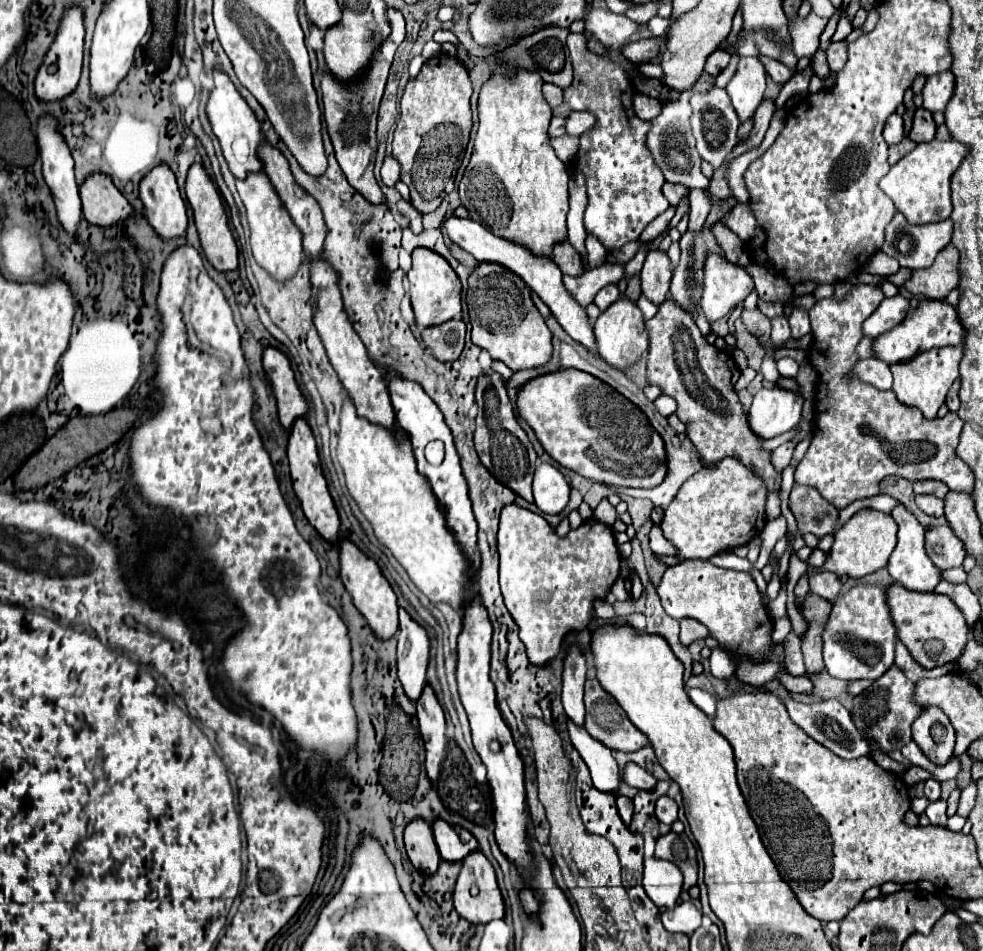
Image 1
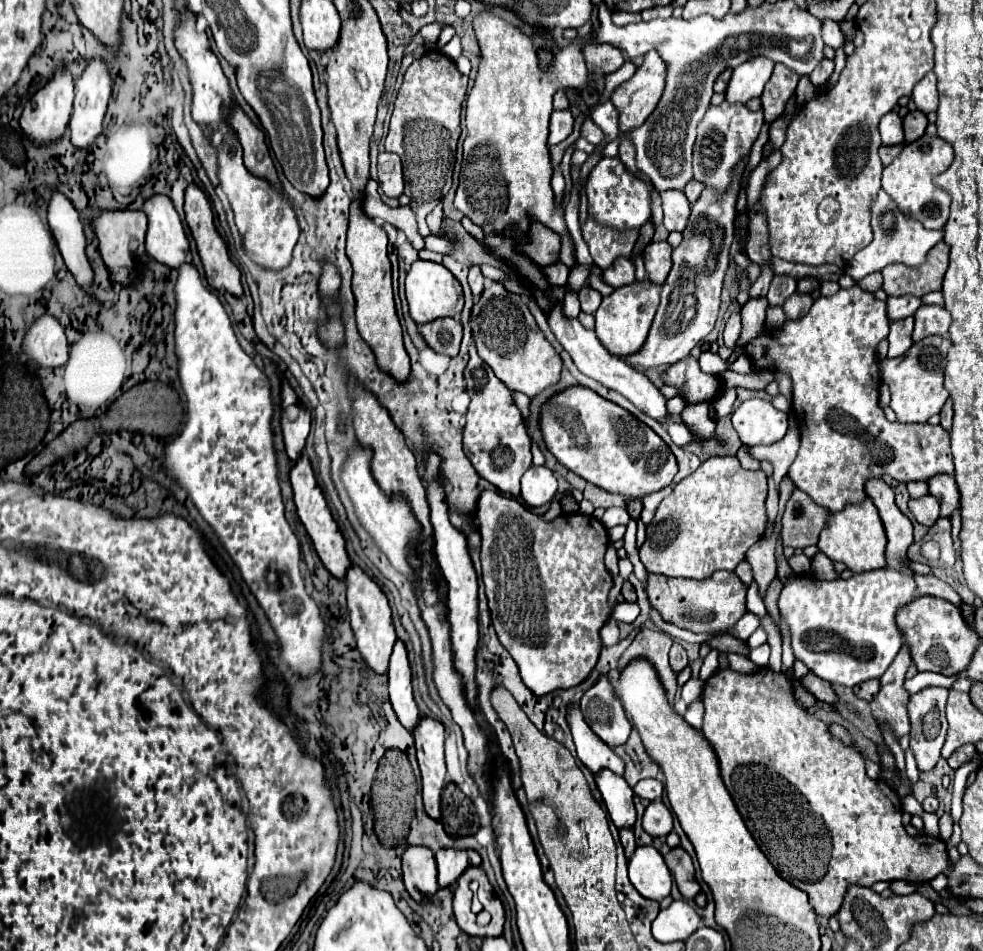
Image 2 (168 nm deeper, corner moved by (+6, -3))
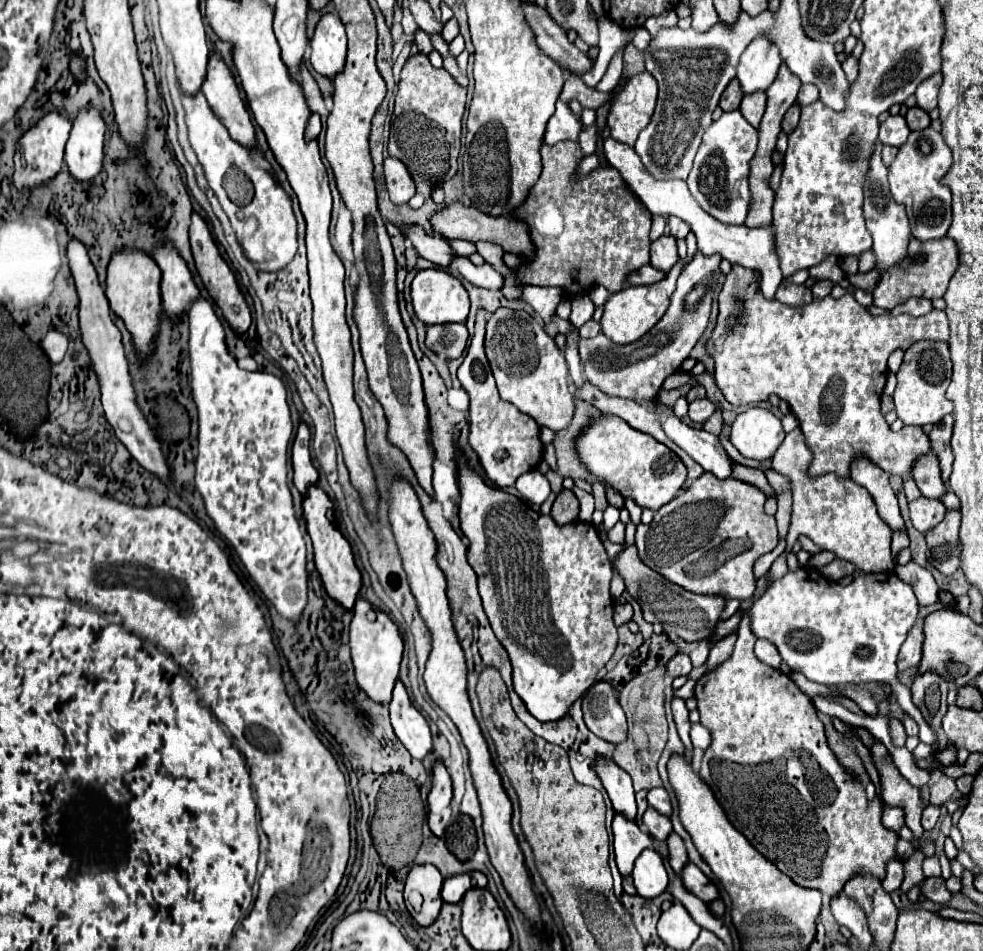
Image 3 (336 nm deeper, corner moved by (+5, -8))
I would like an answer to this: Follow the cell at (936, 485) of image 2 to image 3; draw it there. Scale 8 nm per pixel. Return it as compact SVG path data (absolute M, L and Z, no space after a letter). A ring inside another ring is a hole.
M924 455L914 465L912 477L914 477L914 481L916 481L916 485L918 485L918 489L922 491L924 497L940 501L948 493L948 485L942 479L936 455Z

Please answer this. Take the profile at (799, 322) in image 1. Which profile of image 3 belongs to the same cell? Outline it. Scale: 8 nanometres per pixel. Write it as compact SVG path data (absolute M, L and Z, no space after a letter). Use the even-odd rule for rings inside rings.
M782 285L776 291L776 301L790 305L790 307L802 307L812 301L812 293L804 285Z

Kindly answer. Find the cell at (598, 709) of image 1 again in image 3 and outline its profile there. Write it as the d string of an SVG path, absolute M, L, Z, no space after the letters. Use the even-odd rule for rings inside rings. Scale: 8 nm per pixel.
M594 683L582 699L582 711L586 727L608 743L622 743L628 737L626 715L618 703L616 691L610 683Z

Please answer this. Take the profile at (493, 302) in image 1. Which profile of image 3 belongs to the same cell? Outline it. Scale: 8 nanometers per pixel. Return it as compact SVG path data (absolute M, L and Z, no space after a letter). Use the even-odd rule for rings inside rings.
M506 307L496 309L486 325L486 357L504 401L510 401L514 407L536 419L538 425L550 427L552 431L560 431L568 425L574 411L574 397L568 389L564 355L530 313Z

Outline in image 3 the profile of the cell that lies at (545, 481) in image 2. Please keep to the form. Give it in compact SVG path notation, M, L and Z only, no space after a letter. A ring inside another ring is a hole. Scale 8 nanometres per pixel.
M538 469L528 471L526 475L520 475L516 489L524 499L528 499L534 505L542 505L550 495L550 483Z

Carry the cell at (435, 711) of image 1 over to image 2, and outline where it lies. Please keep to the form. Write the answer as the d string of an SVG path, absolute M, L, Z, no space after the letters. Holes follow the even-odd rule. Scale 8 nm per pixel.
M421 718L413 732L417 762L423 778L423 804L425 812L439 820L441 792L445 788L445 756L443 756L443 724L433 718Z

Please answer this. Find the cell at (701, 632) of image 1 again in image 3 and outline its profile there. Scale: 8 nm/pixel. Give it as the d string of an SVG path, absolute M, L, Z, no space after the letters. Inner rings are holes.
M676 653L676 655L668 661L666 669L668 669L668 675L670 675L670 677L688 675L690 669L692 669L692 667L690 667L690 657L688 657L686 653Z

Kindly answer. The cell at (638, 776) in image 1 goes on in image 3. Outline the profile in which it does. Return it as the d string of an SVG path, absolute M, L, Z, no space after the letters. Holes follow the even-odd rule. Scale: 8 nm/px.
M662 787L648 791L648 803L650 803L650 807L654 807L656 811L660 811L662 815L670 815L670 813L672 813L670 797L668 797L666 789L662 789Z

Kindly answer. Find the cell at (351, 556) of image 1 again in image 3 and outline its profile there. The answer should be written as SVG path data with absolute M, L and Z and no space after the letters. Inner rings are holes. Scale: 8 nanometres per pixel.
M358 597L352 609L350 647L352 647L352 663L356 671L356 681L360 689L376 703L386 705L390 701L390 691L394 689L394 683L398 679L398 669L402 659L402 637L394 621L380 609L374 609L364 597Z

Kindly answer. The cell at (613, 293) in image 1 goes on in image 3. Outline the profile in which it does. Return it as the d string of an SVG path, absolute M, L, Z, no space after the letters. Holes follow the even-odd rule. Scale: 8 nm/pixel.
M576 293L576 295L572 295L572 297L570 297L570 303L572 303L570 321L572 321L576 327L582 327L586 321L592 319L594 303L592 303L592 299L588 297L588 293Z

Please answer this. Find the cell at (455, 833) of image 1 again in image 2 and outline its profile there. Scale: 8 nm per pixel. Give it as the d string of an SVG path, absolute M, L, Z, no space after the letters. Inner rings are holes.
M439 850L435 854L439 868L439 886L451 886L469 868L469 852L465 850Z

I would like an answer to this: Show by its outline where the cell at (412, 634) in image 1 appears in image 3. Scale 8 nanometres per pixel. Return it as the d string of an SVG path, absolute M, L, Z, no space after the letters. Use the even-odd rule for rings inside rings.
M398 679L392 701L390 701L390 719L396 737L416 759L424 759L432 749L432 735L422 713L412 705L404 683Z

